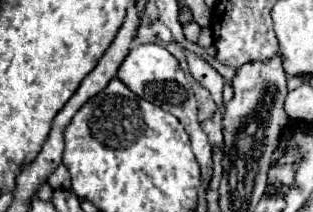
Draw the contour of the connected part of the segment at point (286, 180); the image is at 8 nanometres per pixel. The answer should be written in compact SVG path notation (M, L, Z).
M285 166L285 168L273 168L269 172L269 184L273 184L273 180L281 180L281 184L291 184L293 182L293 168Z

